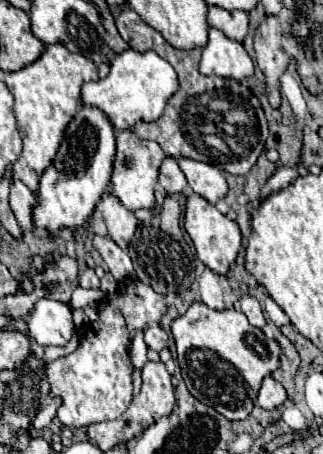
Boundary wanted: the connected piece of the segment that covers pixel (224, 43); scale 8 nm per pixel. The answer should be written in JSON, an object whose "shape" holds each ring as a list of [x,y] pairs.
{"shape":[[[211,27],[199,71],[203,75],[219,75],[241,81],[253,75],[253,61],[239,41],[233,41],[223,31]]]}

